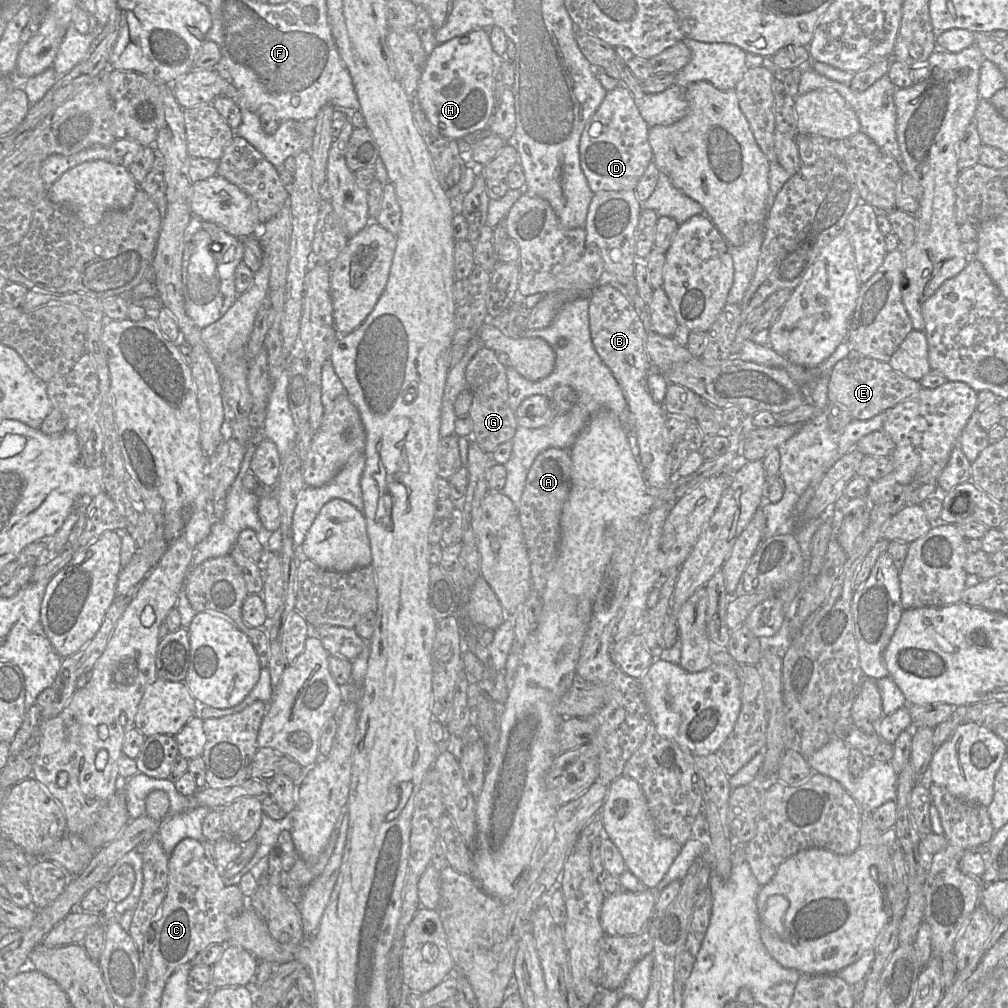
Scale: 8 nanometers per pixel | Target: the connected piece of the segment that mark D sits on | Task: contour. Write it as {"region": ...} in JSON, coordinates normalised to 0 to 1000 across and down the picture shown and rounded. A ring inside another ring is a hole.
{"region":[[[618,84],[602,91],[575,137],[575,163],[587,190],[630,188],[648,161],[643,139],[644,125],[636,115],[626,91]]]}

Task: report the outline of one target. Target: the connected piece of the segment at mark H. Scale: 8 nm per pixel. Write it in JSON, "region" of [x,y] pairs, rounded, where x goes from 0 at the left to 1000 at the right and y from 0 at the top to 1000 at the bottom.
{"region":[[[484,29],[467,31],[434,47],[425,56],[413,94],[427,122],[452,140],[471,130],[483,128],[492,107],[489,76],[494,55],[486,42]]]}

